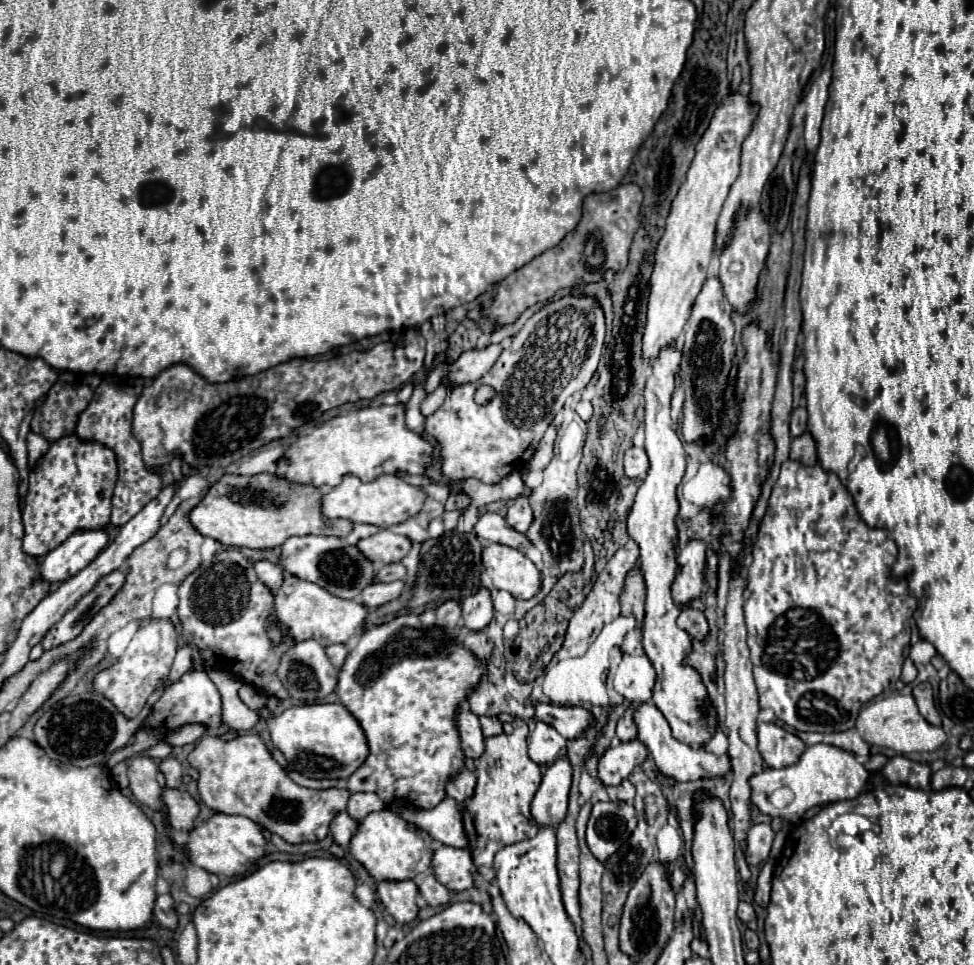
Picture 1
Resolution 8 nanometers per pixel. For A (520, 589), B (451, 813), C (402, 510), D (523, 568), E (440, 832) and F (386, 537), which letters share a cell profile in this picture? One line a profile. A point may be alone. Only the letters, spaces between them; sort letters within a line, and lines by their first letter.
A D
B E
C
F

